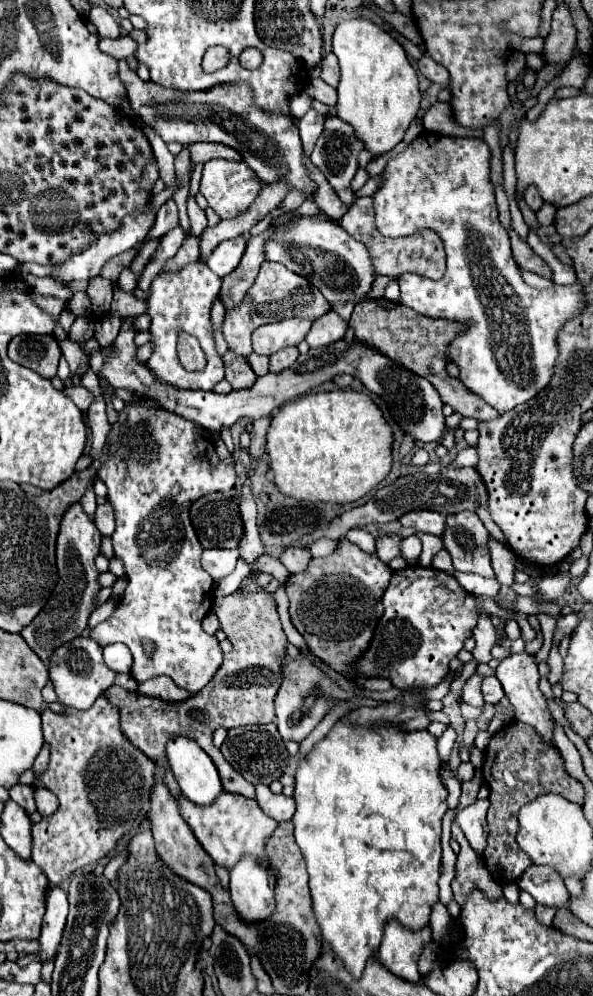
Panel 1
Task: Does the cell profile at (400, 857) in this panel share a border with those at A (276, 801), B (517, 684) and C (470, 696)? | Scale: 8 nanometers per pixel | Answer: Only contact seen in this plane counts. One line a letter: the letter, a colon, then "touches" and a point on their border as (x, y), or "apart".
A: touches (295, 807)
B: apart
C: apart

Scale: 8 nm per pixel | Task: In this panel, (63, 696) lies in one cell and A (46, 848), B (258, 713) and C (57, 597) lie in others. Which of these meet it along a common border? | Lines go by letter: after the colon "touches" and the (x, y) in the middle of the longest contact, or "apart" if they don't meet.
A: touches (82, 709)
B: touches (107, 688)
C: touches (62, 645)

